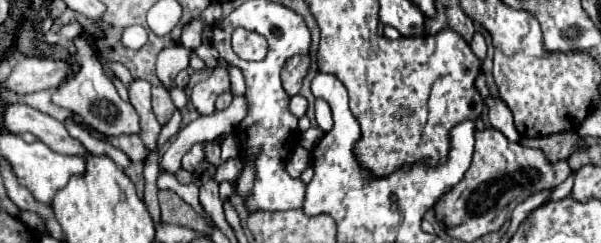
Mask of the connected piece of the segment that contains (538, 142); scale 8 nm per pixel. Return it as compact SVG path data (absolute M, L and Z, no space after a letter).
M567 131L567 133L557 133L557 135L549 135L549 137L537 137L537 139L521 139L519 143L525 147L537 147L541 151L545 151L547 159L551 163L557 161L565 161L575 149L575 139L577 133Z

